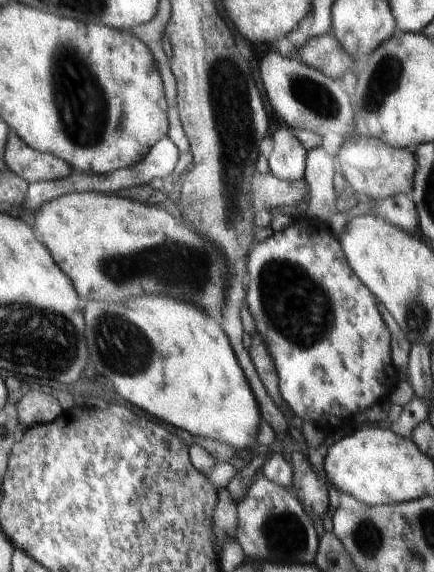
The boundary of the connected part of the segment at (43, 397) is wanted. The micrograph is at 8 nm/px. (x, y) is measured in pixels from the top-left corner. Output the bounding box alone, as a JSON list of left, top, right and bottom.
[18,386,64,428]

